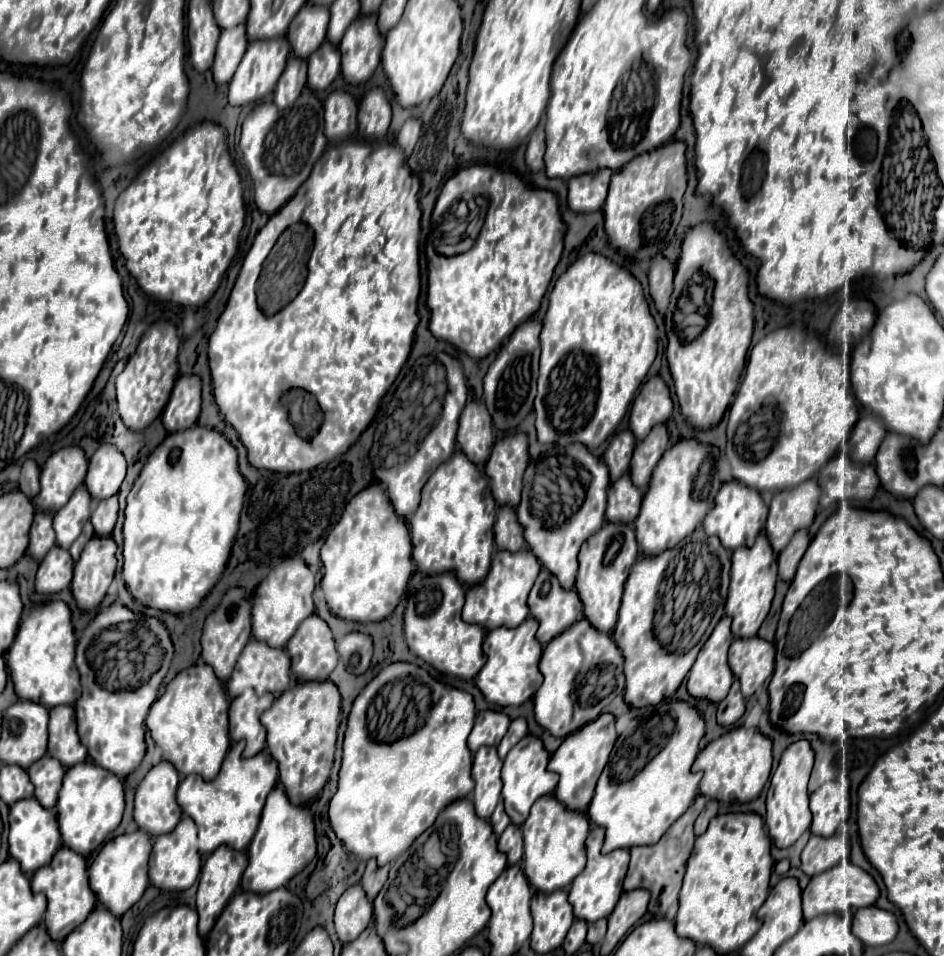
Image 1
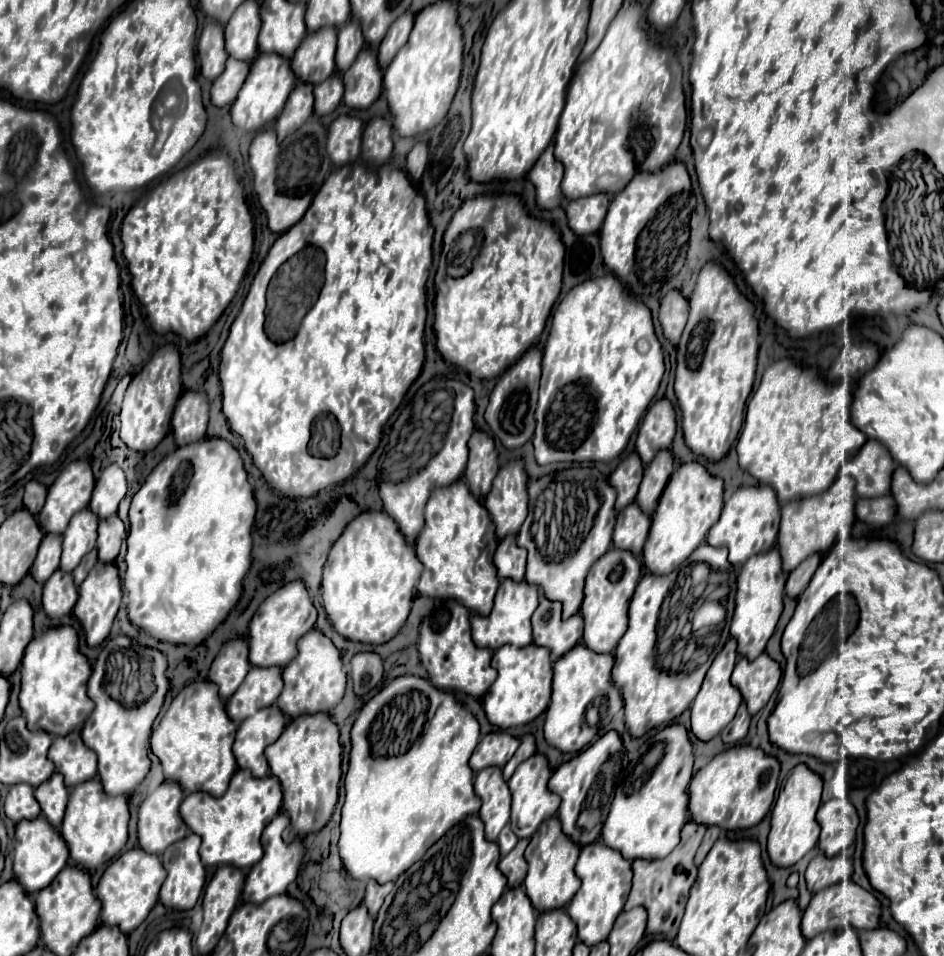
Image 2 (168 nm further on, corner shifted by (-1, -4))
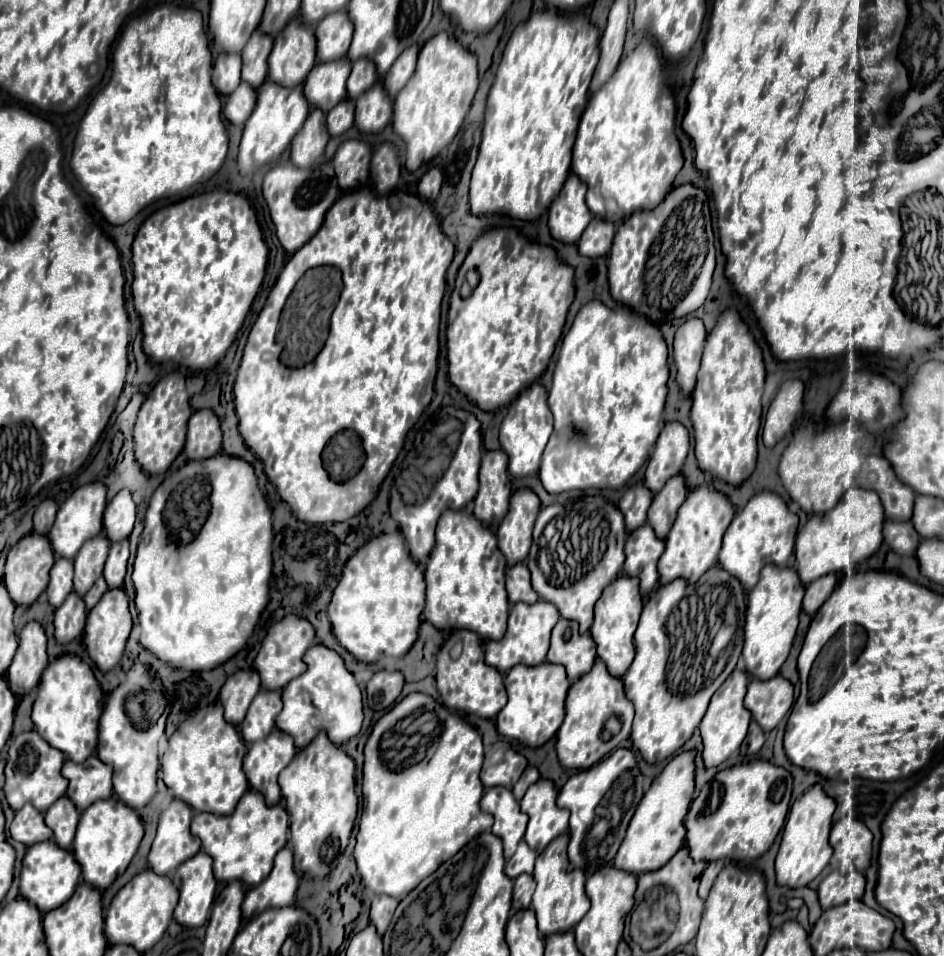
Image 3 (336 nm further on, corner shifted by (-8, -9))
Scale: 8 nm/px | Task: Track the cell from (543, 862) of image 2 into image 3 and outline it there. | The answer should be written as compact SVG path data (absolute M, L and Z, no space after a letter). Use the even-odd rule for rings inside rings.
M561 834L535 860L533 876L537 888L533 894L531 908L537 914L537 928L543 936L571 930L589 910L589 896L585 892L585 872L579 868L571 868L571 862L567 858L567 844L569 834Z

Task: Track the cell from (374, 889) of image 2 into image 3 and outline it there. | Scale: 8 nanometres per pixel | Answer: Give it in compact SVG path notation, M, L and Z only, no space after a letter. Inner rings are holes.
M375 896L373 904L371 904L371 922L375 924L377 932L383 936L383 932L387 930L391 916L395 912L395 908L399 906L397 898L391 896Z

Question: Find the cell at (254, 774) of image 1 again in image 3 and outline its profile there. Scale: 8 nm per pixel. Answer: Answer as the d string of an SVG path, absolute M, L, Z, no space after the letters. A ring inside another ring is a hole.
M247 790L241 796L241 802L237 804L237 810L233 814L211 814L211 812L197 812L191 820L191 834L201 838L201 848L213 858L213 874L217 880L241 880L247 886L255 886L257 882L263 882L271 868L273 868L273 858L285 846L287 842L287 830L289 830L289 814L285 810L283 800L277 802L275 806L267 806L263 796L257 790Z

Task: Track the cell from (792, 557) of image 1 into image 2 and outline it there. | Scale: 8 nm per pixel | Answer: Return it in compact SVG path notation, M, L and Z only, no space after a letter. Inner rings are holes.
M812 555L808 557L804 563L800 563L788 577L786 581L786 595L792 599L798 599L802 595L802 591L806 589L806 585L810 583L810 577L814 575L814 571L818 569L822 561L822 555Z

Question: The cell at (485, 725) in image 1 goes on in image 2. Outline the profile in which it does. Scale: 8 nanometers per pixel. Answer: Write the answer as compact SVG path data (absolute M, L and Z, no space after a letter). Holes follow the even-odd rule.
M504 731L486 735L480 741L480 745L476 747L476 751L472 753L472 759L470 759L472 771L478 773L490 765L498 765L502 769L510 761L510 757L516 753L518 745L520 745L520 741Z

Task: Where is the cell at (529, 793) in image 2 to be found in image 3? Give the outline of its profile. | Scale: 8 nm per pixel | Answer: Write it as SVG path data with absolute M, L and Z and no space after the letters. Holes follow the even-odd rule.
M539 778L527 788L521 800L521 810L529 816L525 842L537 852L543 852L553 838L567 832L569 828L569 812L559 810L555 806L555 798L555 784L551 780Z

